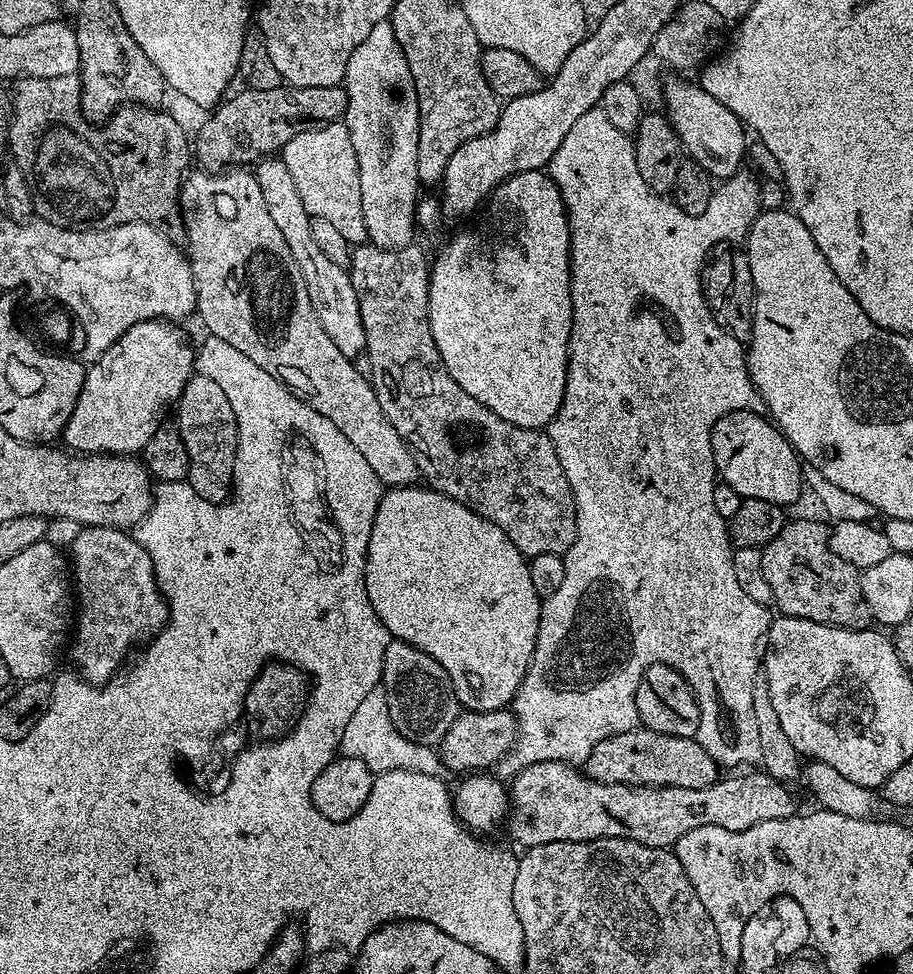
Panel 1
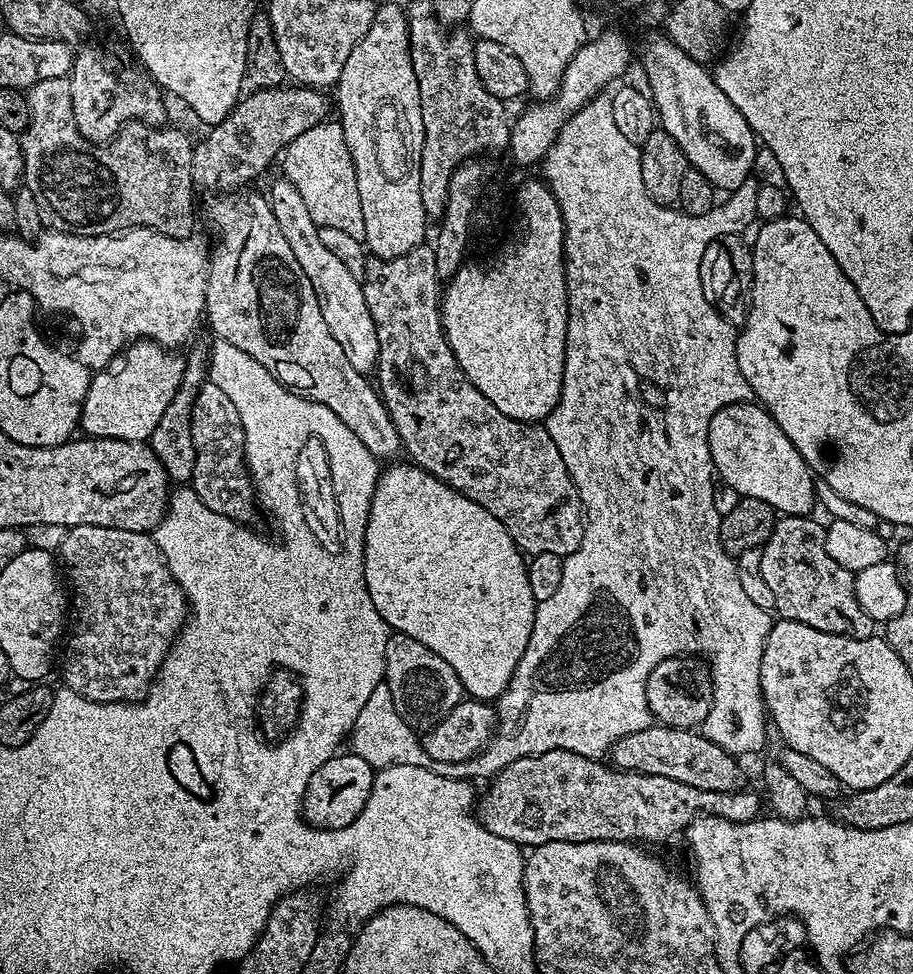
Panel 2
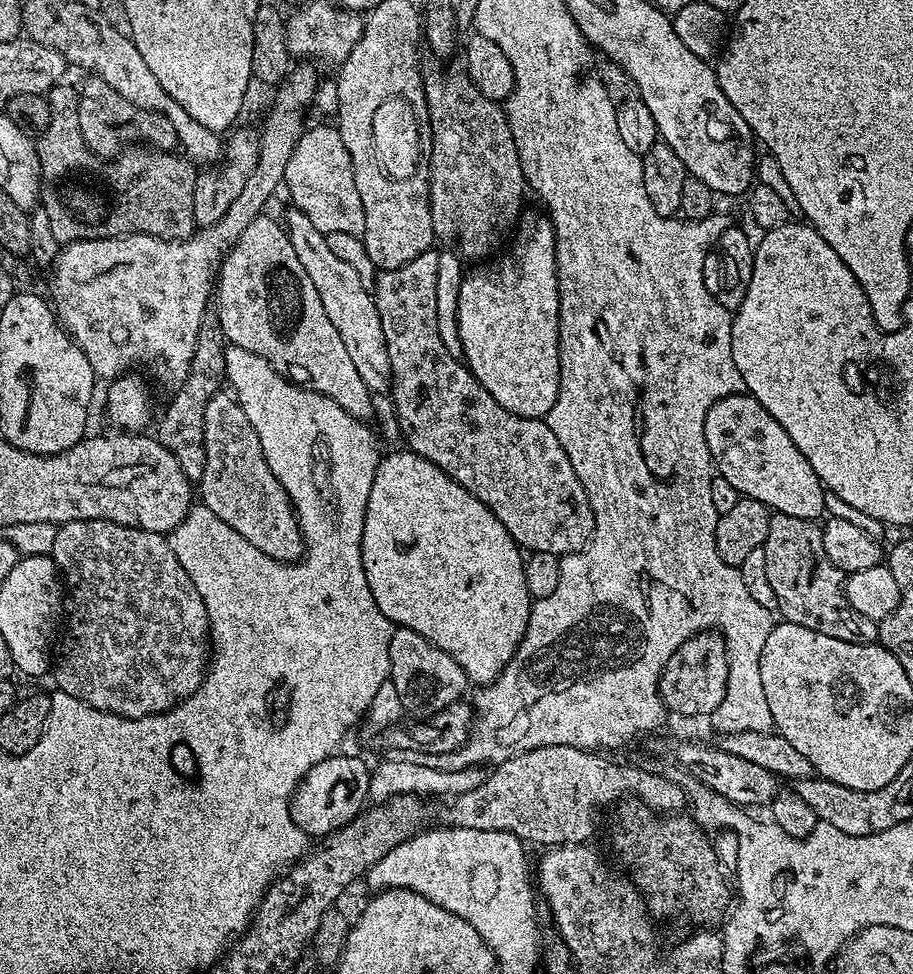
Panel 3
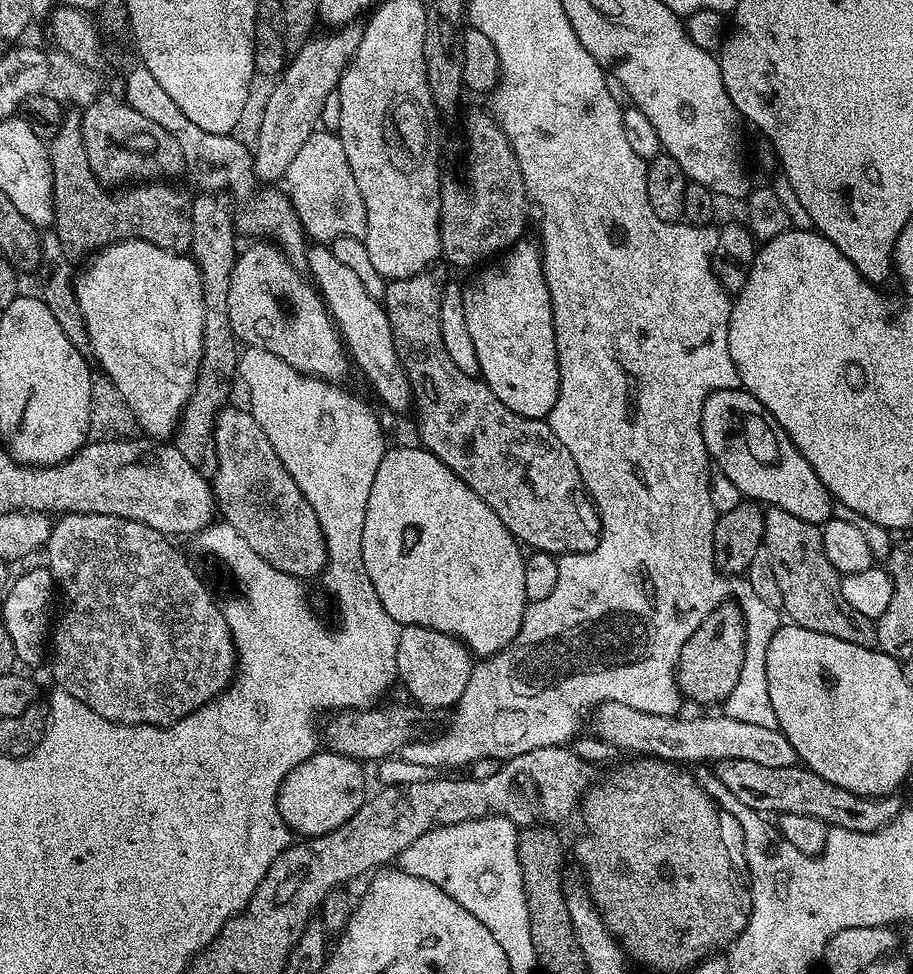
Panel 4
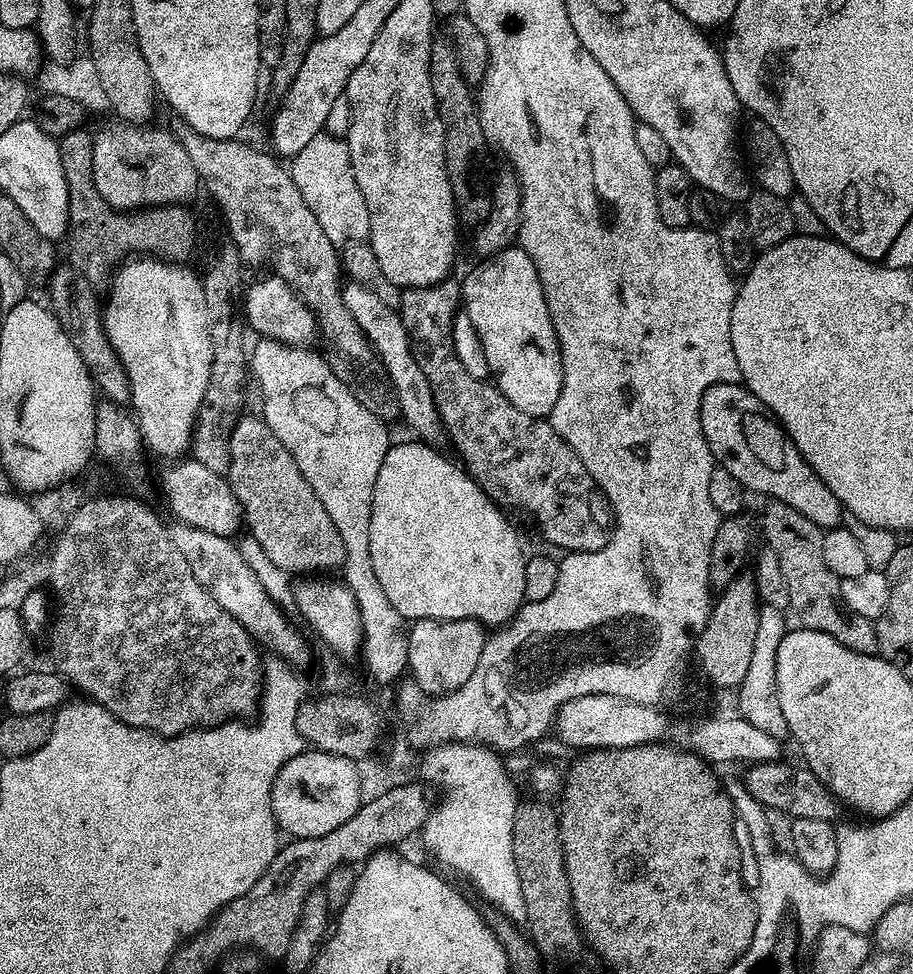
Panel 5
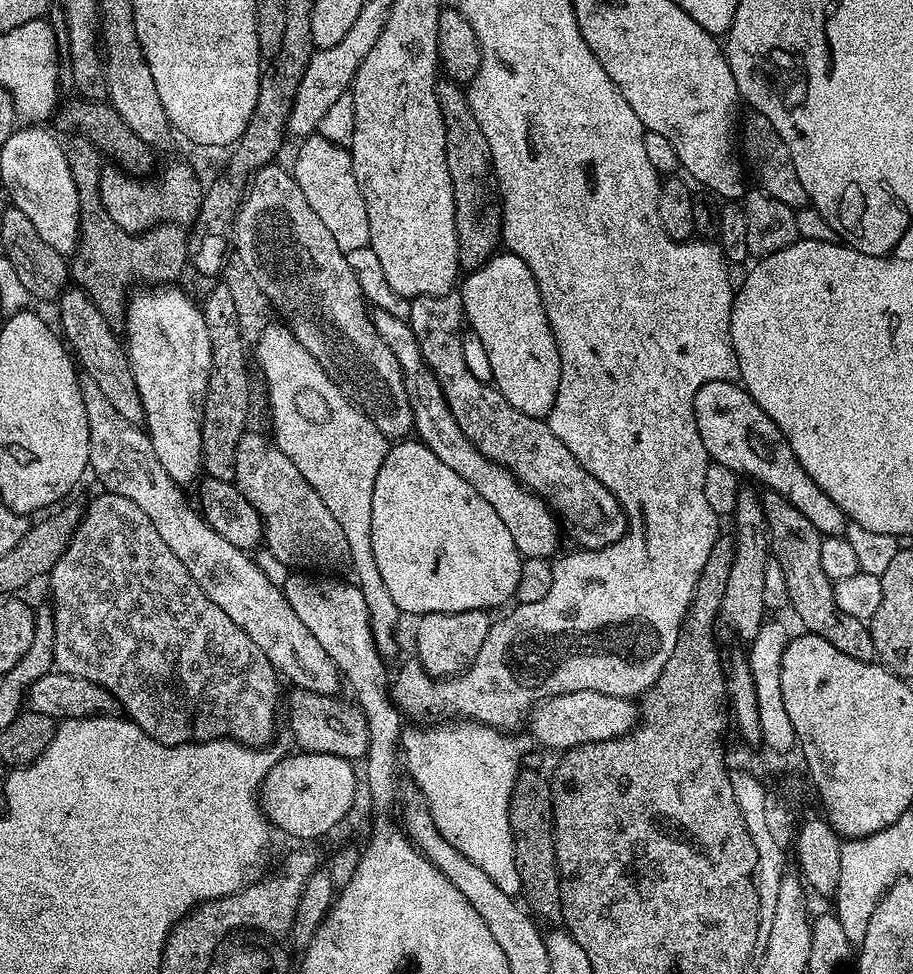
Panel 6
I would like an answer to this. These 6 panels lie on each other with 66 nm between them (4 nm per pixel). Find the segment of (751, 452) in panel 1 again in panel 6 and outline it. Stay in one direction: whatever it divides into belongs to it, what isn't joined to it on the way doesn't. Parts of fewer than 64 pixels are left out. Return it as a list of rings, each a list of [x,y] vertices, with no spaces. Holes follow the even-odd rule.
[[[731,380],[706,382],[694,398],[696,411],[696,431],[704,443],[704,451],[715,463],[734,470],[741,477],[749,476],[765,489],[777,492],[794,505],[820,531],[821,537],[845,535],[844,512],[812,481],[798,461],[794,450],[788,445],[780,427],[762,410],[753,404],[748,389]]]

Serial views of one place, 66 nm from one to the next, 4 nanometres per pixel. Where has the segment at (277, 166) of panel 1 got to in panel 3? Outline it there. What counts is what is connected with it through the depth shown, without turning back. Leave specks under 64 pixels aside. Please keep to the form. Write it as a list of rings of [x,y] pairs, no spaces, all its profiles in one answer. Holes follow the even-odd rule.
[[[289,207],[289,212],[282,216],[282,223],[290,238],[290,246],[294,246],[294,254],[298,254],[298,262],[302,262],[306,274],[310,274],[310,282],[314,282],[318,289],[318,298],[322,298],[322,306],[334,330],[338,330],[362,382],[366,382],[373,394],[387,393],[392,382],[392,367],[388,361],[386,334],[382,334],[382,318],[378,318],[375,295],[362,286],[362,278],[358,278],[358,273],[348,263],[342,262],[342,258],[330,251],[325,229],[314,226],[302,210]]]

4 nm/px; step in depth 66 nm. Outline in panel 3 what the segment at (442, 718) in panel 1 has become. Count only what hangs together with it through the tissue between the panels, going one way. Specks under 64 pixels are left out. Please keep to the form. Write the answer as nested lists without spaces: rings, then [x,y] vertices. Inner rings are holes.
[[[397,627],[390,638],[390,670],[391,680],[402,698],[402,706],[412,718],[431,718],[437,716],[442,709],[450,706],[455,700],[465,695],[464,687],[469,687],[468,675],[446,654],[422,634],[409,628]]]

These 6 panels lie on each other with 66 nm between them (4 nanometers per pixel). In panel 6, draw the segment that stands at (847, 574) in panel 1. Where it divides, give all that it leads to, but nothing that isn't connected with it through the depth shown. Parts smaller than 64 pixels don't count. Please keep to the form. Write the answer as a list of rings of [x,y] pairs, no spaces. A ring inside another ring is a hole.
[[[771,490],[765,491],[762,496],[764,517],[768,523],[768,539],[774,559],[782,566],[782,574],[786,574],[786,590],[790,590],[788,599],[791,611],[796,611],[796,616],[805,624],[807,631],[813,636],[826,638],[832,646],[838,646],[844,654],[850,654],[852,658],[858,658],[858,662],[873,662],[877,659],[872,629],[865,621],[858,618],[850,618],[850,614],[836,604],[836,590],[834,581],[822,568],[822,537],[820,531],[806,518],[806,514],[798,511],[782,494]]]

